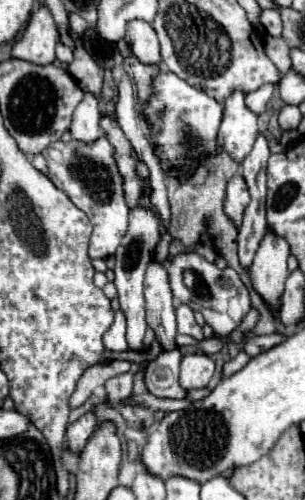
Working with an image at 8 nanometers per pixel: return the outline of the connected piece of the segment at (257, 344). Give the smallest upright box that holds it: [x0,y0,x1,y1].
[244,333,286,357]

